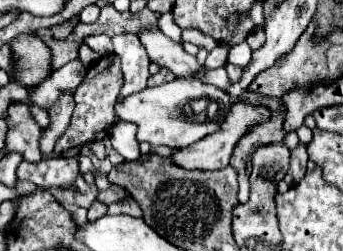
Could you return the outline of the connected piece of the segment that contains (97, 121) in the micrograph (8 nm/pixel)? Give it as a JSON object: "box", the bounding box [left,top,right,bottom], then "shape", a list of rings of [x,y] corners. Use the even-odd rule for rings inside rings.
{"box":[55,57,123,153],"shape":[[[103,57],[99,59],[85,75],[85,81],[77,87],[75,93],[75,111],[69,123],[69,129],[57,139],[55,143],[55,153],[63,153],[67,149],[73,149],[77,145],[83,145],[87,141],[97,139],[97,133],[107,135],[111,125],[113,125],[113,101],[119,95],[119,89],[123,87],[123,73],[119,67],[119,59],[113,57]]]}

